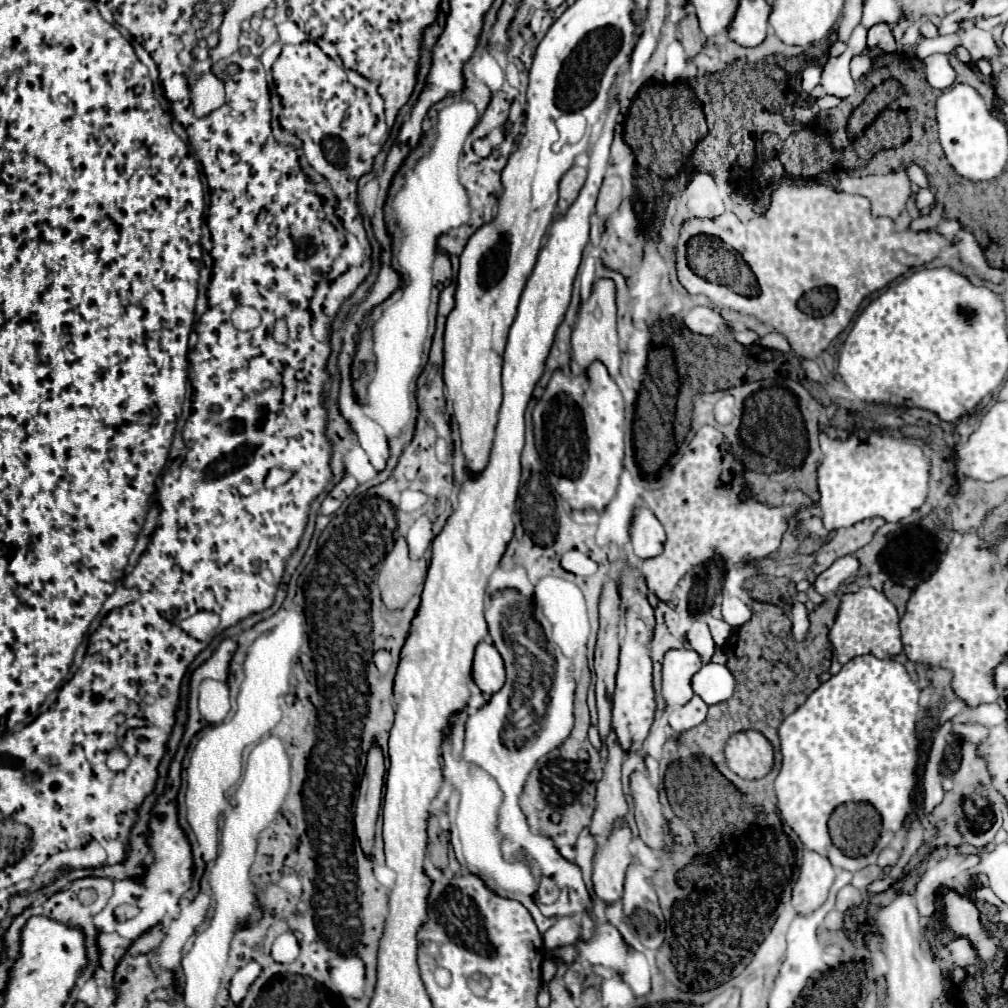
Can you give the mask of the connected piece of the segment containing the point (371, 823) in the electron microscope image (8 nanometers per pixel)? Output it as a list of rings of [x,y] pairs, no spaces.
[[[372,747],[368,753],[366,773],[360,783],[360,797],[356,807],[356,837],[366,857],[372,857],[374,849],[374,829],[378,811],[382,805],[382,787],[384,787],[384,757],[378,747]]]

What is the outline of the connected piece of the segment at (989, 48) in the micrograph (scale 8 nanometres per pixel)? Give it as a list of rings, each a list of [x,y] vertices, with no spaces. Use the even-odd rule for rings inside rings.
[[[964,21],[960,29],[962,29],[962,47],[966,47],[974,59],[996,61],[1002,55],[998,39],[990,31],[982,31],[974,27],[970,21]]]

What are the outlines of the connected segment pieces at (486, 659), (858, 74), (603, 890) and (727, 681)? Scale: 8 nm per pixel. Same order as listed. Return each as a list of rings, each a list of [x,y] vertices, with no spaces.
[[[484,641],[478,645],[478,651],[474,655],[472,675],[478,689],[486,695],[494,695],[502,689],[502,685],[506,683],[506,671],[504,671],[504,661],[494,645],[488,645]]]
[[[864,53],[854,55],[852,61],[850,61],[850,73],[852,73],[852,79],[854,79],[854,81],[862,79],[862,77],[870,71],[870,67],[872,67],[872,59],[870,59],[868,55],[864,55]]]
[[[618,825],[608,839],[604,839],[598,847],[596,859],[594,859],[594,893],[604,905],[612,905],[620,901],[622,887],[624,887],[624,873],[626,867],[632,861],[632,855],[628,851],[632,835],[628,827]]]
[[[708,663],[692,677],[692,691],[706,705],[716,705],[732,697],[734,677],[726,665]]]

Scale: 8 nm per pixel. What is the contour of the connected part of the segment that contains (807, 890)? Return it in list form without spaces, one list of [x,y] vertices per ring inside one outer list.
[[[806,851],[800,867],[800,877],[792,887],[792,905],[798,915],[814,913],[828,897],[834,883],[834,867],[818,853]]]

